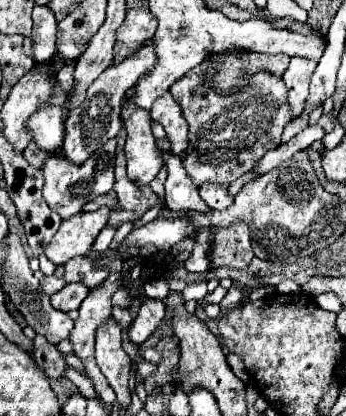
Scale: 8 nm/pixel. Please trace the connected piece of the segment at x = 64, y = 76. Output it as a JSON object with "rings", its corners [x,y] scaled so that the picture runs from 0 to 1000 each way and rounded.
{"rings":[[[191,154],[191,159],[173,163],[173,173],[168,173],[168,183],[162,183],[168,197],[173,197],[173,212],[179,212],[179,221],[185,221],[191,231],[202,226],[202,216],[208,216],[208,207],[214,207],[214,183],[208,183],[214,168],[208,168],[208,163],[214,163],[214,159],[197,159],[197,154]]]}

